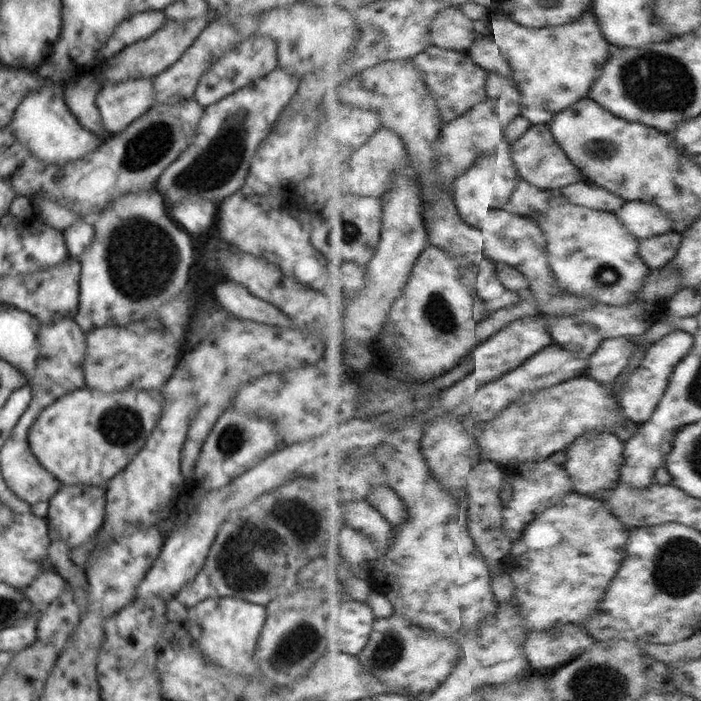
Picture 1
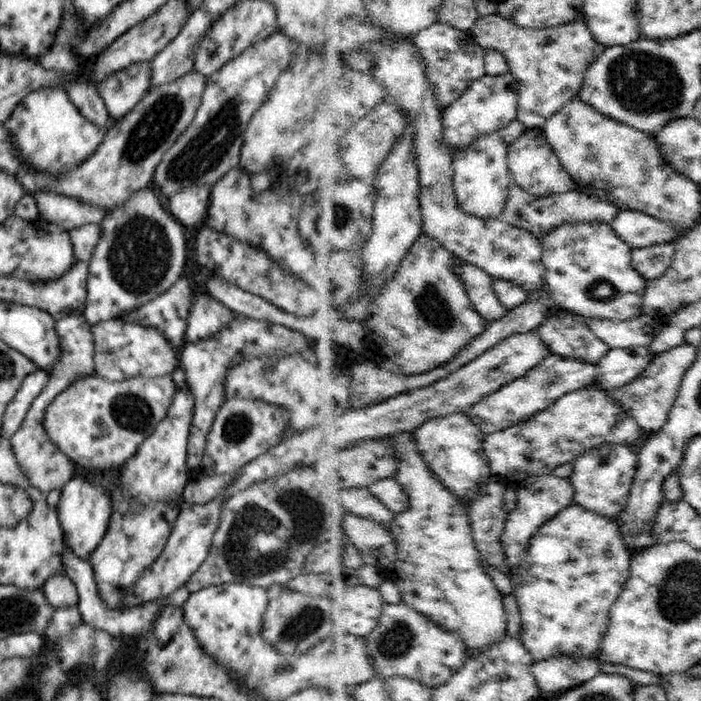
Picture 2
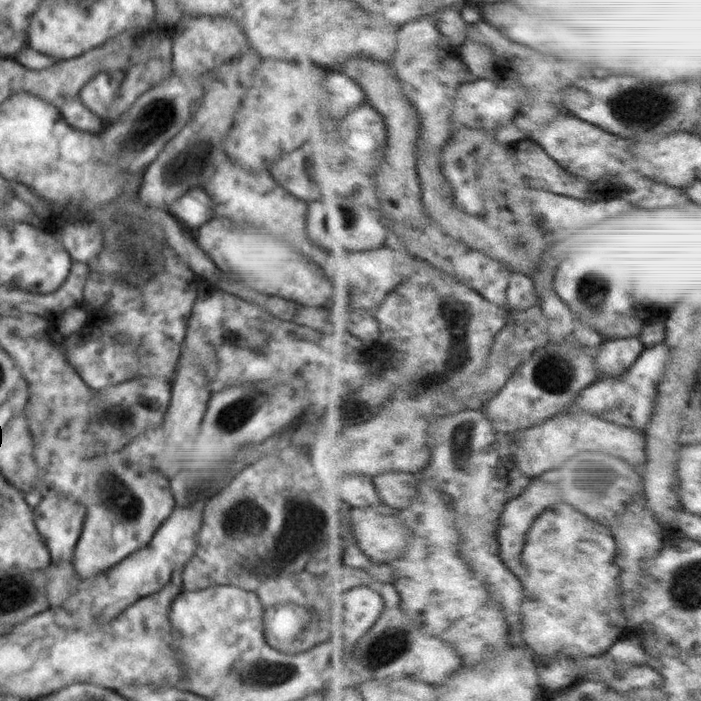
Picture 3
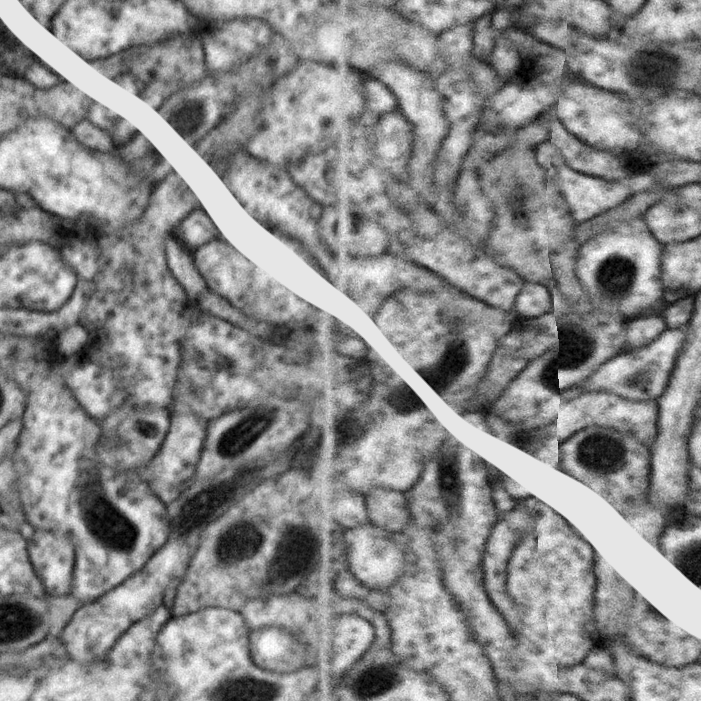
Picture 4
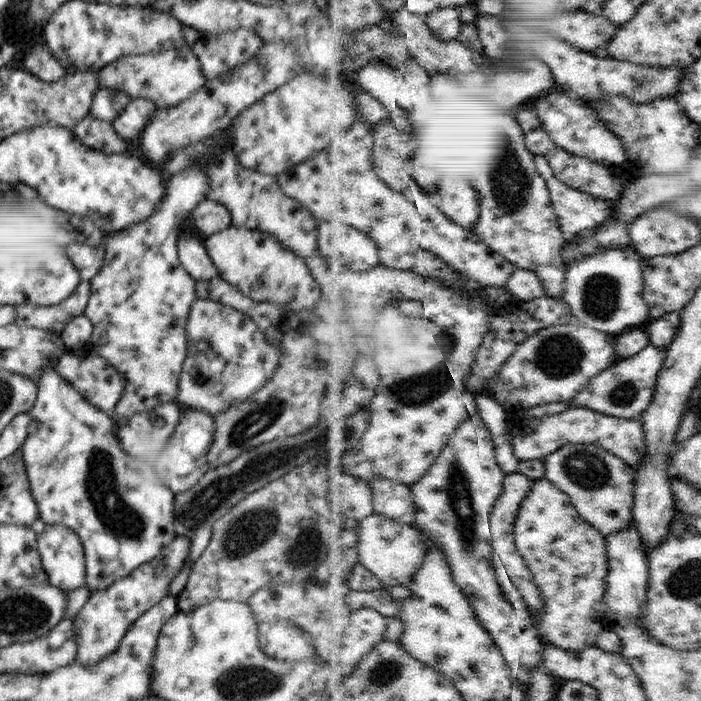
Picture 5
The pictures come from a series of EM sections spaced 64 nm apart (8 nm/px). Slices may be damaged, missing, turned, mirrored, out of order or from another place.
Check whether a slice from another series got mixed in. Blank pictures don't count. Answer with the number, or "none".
none

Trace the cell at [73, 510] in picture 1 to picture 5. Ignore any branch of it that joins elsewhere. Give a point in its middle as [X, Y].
[62, 551]

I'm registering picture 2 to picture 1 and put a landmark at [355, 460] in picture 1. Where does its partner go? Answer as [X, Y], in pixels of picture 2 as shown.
[354, 451]

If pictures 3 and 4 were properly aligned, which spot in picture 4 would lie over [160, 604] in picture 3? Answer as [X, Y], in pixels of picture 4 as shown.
[152, 629]

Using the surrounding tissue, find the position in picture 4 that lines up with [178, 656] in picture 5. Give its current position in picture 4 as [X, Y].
[169, 664]

